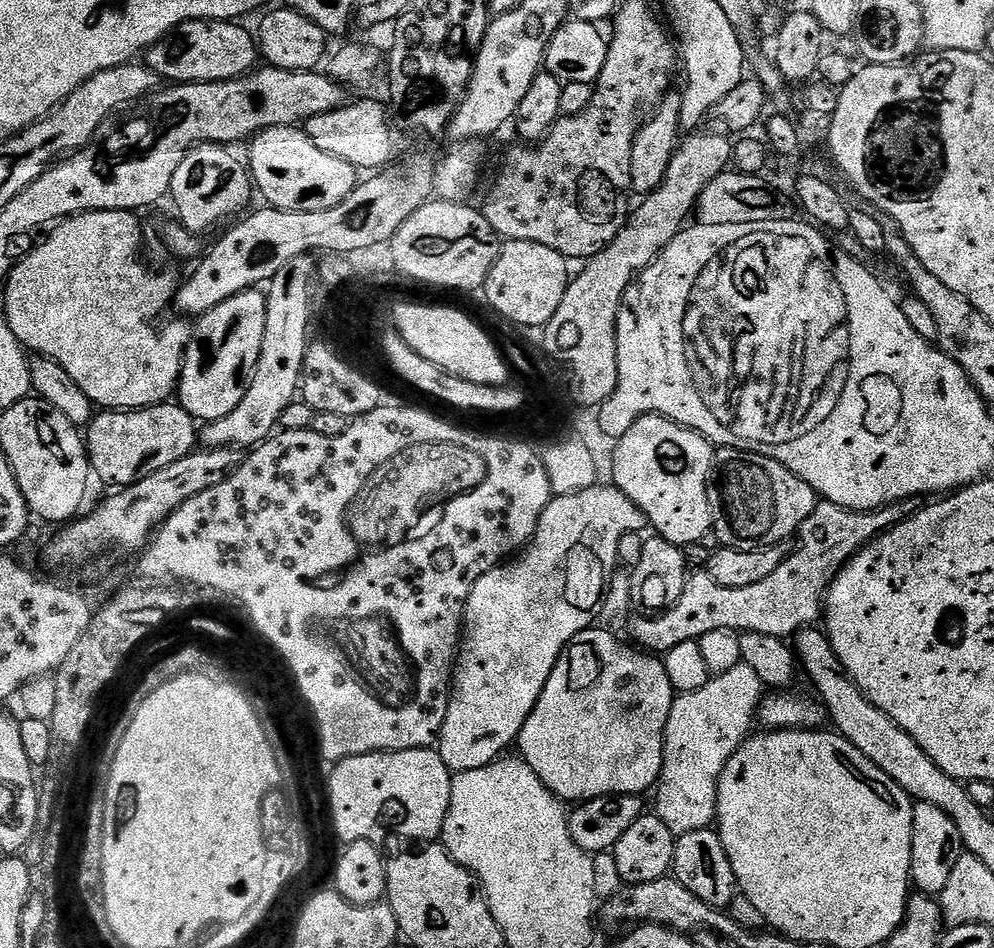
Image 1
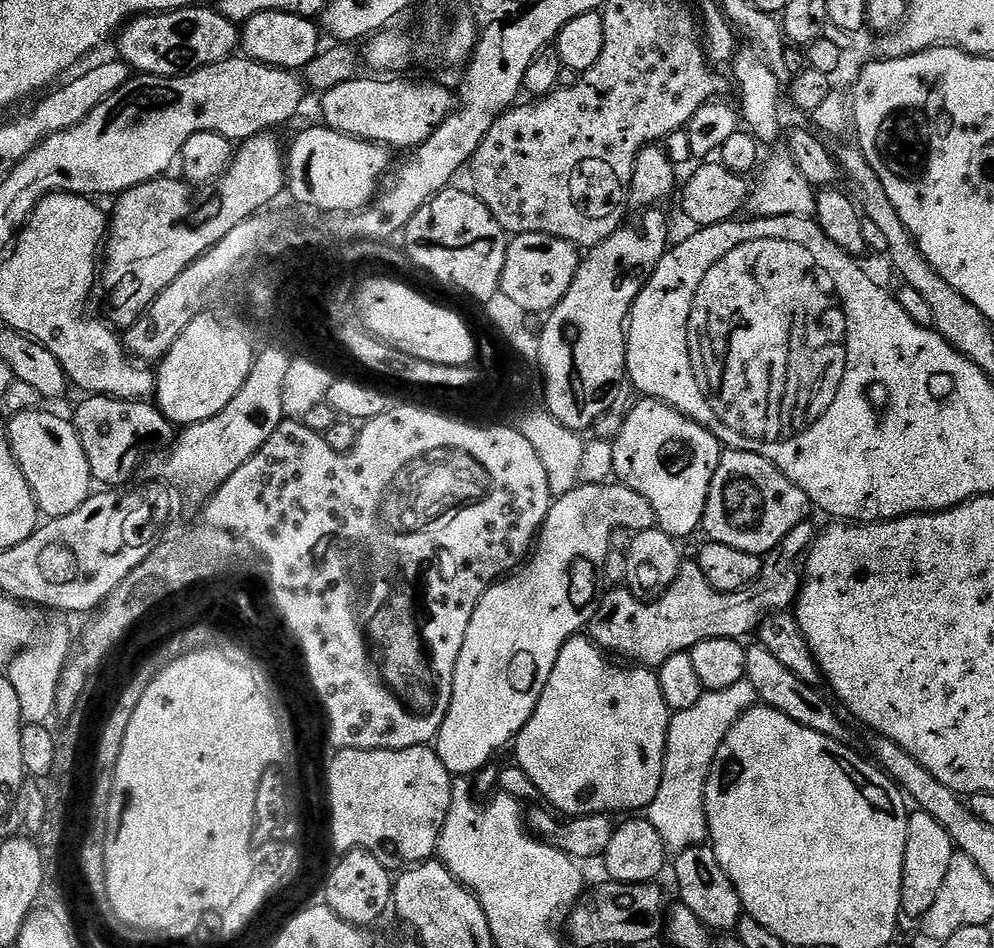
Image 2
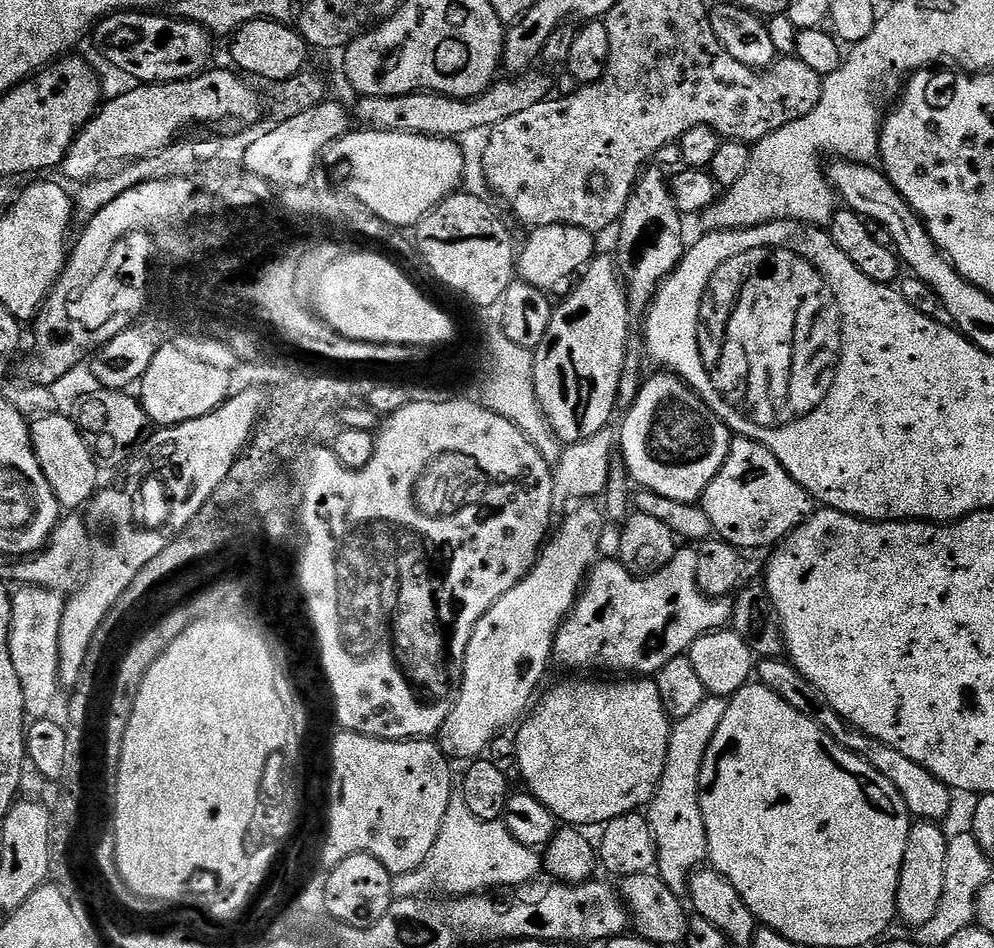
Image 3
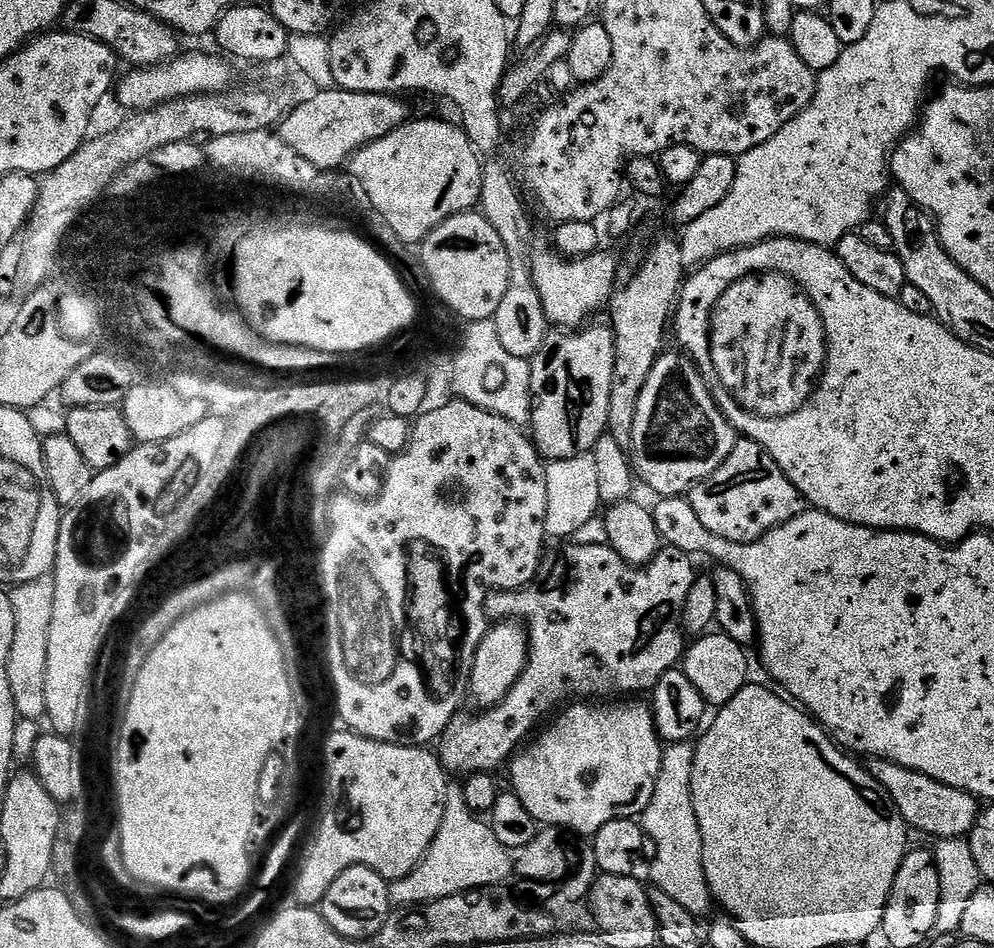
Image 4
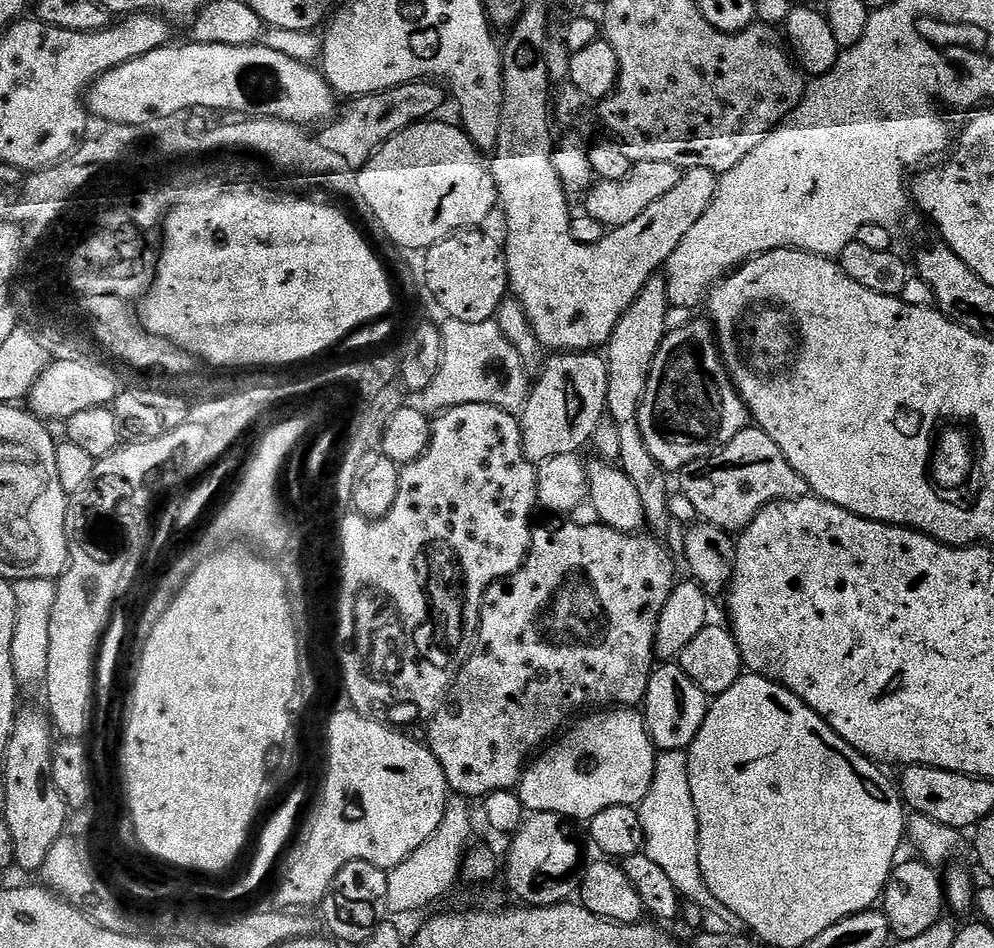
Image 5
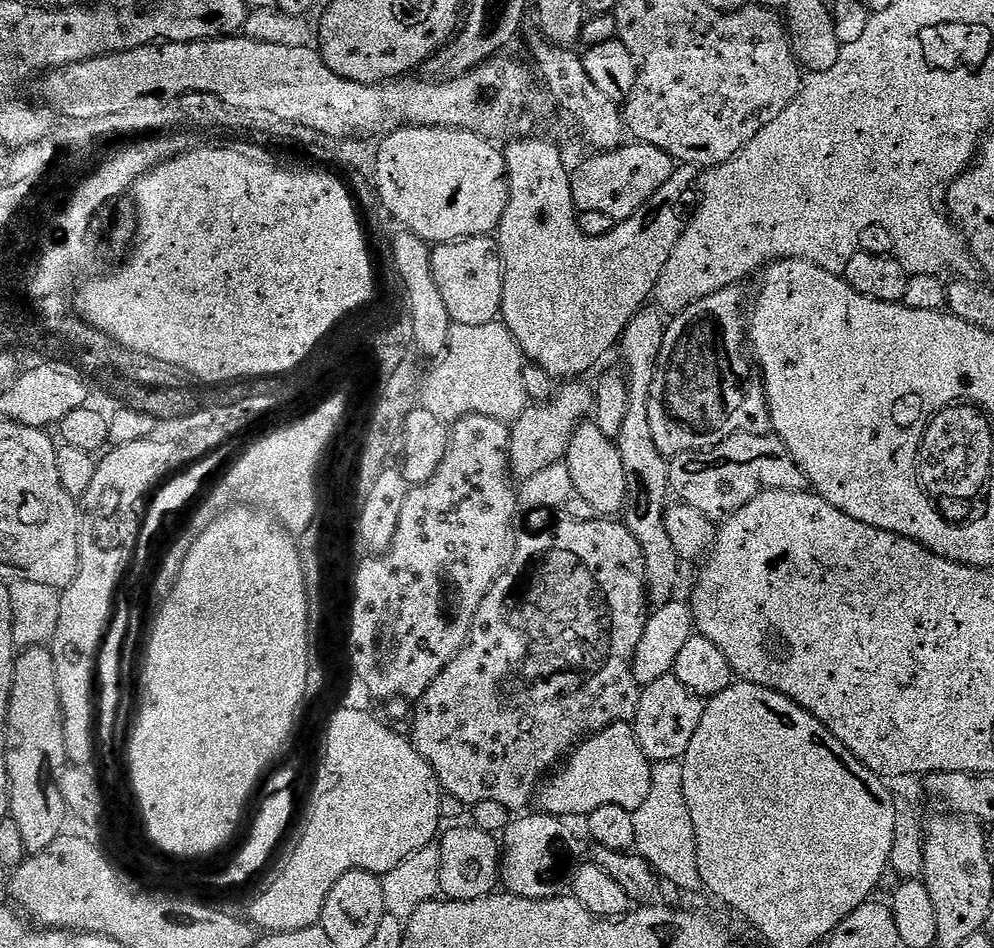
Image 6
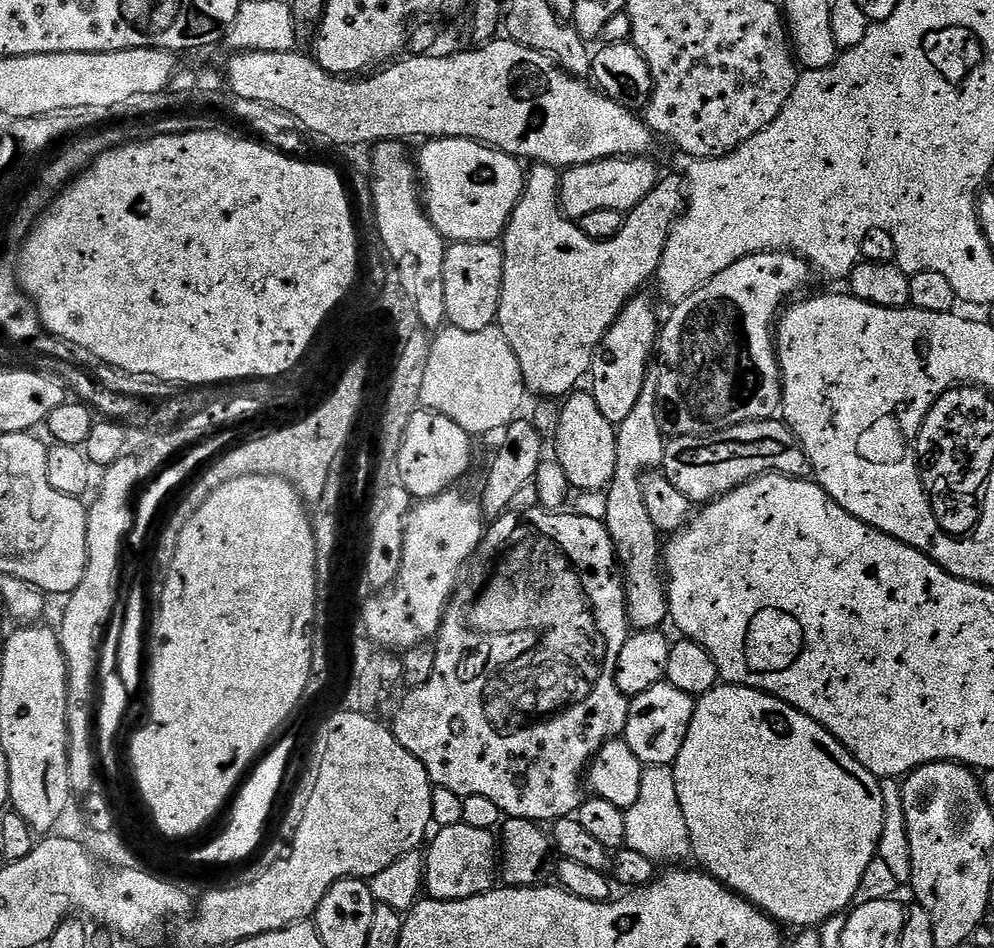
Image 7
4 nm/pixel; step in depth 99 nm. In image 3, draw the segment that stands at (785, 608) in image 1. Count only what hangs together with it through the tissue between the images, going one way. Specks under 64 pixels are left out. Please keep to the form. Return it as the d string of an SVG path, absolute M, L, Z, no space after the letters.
M677 547L668 565L652 576L634 575L619 559L601 559L588 573L571 614L556 631L556 641L552 644L555 663L568 668L609 668L612 672L624 672L620 674L655 674L666 662L685 655L699 636L723 629L732 618L732 600L707 596L698 586L699 557L695 547Z

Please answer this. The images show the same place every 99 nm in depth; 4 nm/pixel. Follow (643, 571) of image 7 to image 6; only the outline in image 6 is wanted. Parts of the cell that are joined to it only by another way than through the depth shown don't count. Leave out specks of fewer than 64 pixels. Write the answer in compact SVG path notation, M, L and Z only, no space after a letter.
M655 307L641 308L635 318L626 326L624 337L618 345L618 353L624 359L624 372L628 386L626 418L622 421L622 430L616 437L616 449L622 454L622 466L626 470L628 498L622 513L622 522L634 534L642 546L644 555L644 578L648 589L648 599L653 605L668 603L677 595L676 583L680 580L680 555L666 534L664 513L670 500L668 486L669 461L654 446L654 434L650 431L650 386L654 382L656 363L662 350L666 320Z

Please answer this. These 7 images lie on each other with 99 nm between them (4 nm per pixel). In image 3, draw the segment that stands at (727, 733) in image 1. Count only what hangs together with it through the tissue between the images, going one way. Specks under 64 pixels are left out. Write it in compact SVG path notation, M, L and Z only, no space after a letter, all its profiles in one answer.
M705 695L702 706L686 714L686 718L675 721L671 725L672 733L668 739L668 753L666 754L666 766L662 770L660 784L656 787L656 794L650 801L652 816L650 823L652 833L656 839L656 868L658 874L670 886L675 896L683 897L688 890L688 879L693 872L701 867L709 859L708 835L702 818L702 806L700 805L700 775L702 774L702 762L706 758L706 750L722 722L722 718L728 709L728 700L723 696Z

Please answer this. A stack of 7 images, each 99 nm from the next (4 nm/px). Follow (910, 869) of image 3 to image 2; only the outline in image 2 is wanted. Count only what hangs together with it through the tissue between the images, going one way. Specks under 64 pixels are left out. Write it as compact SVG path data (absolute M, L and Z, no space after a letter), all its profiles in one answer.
M913 811L908 817L908 841L902 870L900 907L905 917L923 918L930 906L934 906L942 890L942 882L946 879L946 870L950 870L953 855L954 845L942 822L938 822L928 812Z

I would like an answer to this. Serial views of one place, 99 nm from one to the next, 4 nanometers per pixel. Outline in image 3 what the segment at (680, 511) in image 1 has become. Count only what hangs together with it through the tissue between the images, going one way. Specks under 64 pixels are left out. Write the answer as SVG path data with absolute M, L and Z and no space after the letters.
M676 378L668 380L652 380L640 389L638 403L627 411L624 425L618 428L618 448L624 457L622 463L628 469L629 477L643 491L653 492L662 498L670 498L674 502L696 504L703 497L706 486L722 470L728 457L729 441L716 440L716 432L712 429L714 420L706 411L705 405L698 399L695 391Z

